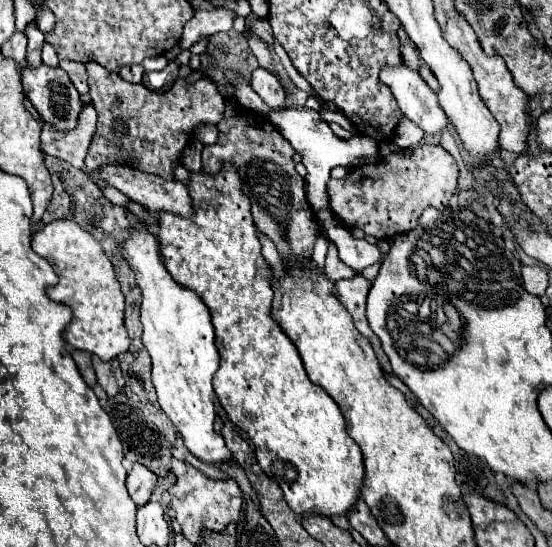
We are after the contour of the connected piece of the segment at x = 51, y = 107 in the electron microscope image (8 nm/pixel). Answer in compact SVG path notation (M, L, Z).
M42 64L40 68L32 70L30 66L26 66L22 70L22 86L24 86L24 94L28 96L28 100L40 114L42 122L48 122L54 130L60 130L60 132L70 132L78 126L78 114L82 112L82 100L72 80L62 68L50 68Z

